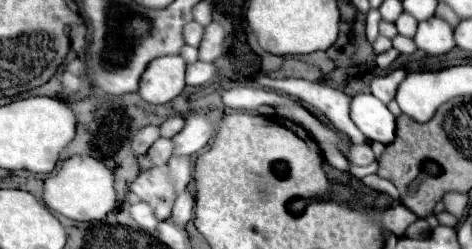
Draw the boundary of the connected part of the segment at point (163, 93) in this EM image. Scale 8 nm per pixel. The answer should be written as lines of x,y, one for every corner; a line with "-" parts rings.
162,56
148,64
138,94
148,104
166,104
184,90
186,62
180,56

